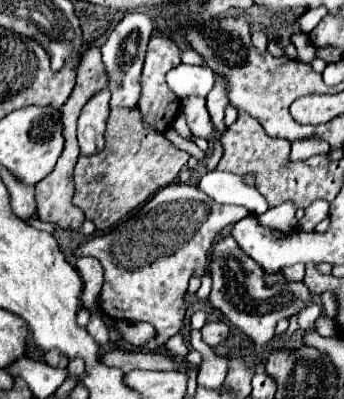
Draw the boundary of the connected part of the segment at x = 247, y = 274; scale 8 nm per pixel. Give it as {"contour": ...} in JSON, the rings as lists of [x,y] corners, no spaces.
{"contour":[[[232,236],[222,238],[210,256],[210,270],[212,270],[212,292],[210,292],[210,302],[214,308],[218,308],[234,326],[238,326],[244,334],[248,334],[254,340],[254,350],[250,356],[244,356],[246,364],[260,364],[264,352],[268,352],[268,342],[274,336],[274,326],[278,320],[288,318],[302,308],[308,306],[310,290],[304,282],[290,282],[282,280],[276,282],[274,286],[266,288],[264,280],[264,268],[256,264],[250,256],[242,252],[242,248],[232,240]]]}

